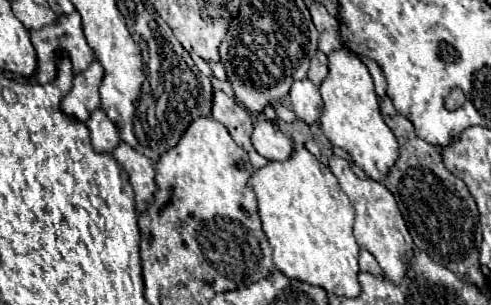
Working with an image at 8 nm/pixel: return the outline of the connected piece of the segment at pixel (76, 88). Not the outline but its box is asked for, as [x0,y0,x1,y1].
[61,60,105,122]

